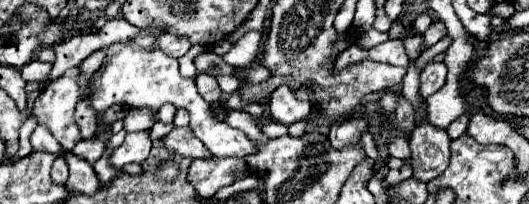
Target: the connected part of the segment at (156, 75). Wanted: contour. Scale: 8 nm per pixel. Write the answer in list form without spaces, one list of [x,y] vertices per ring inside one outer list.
[[[157,27],[145,29],[133,43],[113,45],[107,49],[103,67],[89,79],[89,101],[93,111],[107,111],[111,105],[125,105],[127,109],[151,109],[157,111],[163,103],[173,103],[179,109],[187,109],[191,115],[191,131],[215,157],[243,157],[255,151],[255,145],[239,129],[229,127],[225,121],[213,117],[209,103],[199,95],[193,79],[183,79],[179,75],[177,59],[157,51],[155,39],[161,33]]]

